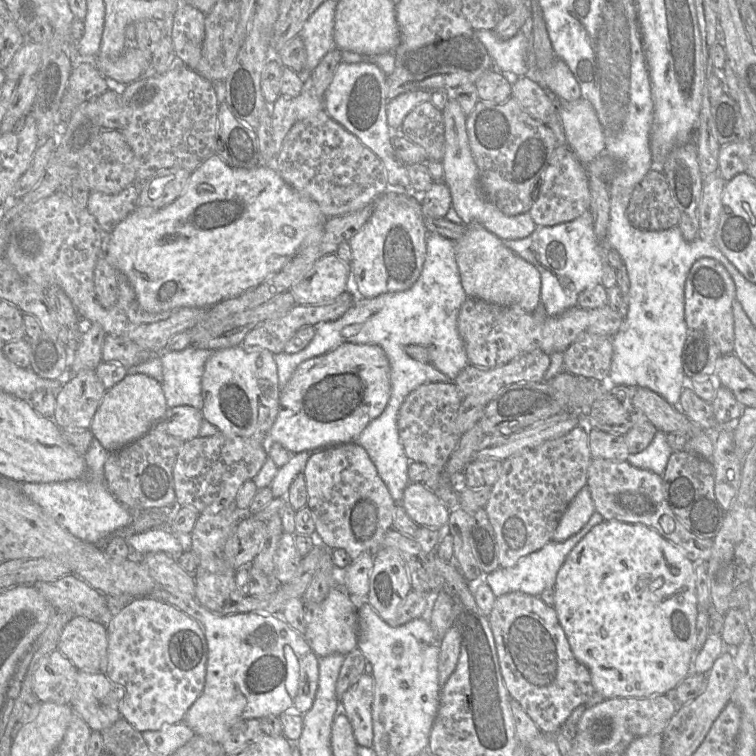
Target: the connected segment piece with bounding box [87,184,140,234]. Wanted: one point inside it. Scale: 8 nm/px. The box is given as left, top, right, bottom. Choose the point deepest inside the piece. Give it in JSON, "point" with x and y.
{"point":[109,210]}

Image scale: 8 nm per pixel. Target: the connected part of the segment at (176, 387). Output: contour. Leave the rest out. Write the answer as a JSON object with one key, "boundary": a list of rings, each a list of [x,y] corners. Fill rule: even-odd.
{"boundary":[[[188,346],[179,351],[156,352],[163,366],[161,385],[169,408],[188,405],[202,411],[204,366],[215,350]]]}

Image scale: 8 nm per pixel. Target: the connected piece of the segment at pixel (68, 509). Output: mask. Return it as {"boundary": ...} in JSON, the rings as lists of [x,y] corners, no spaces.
{"boundary":[[[93,437],[88,451],[83,455],[87,465],[84,477],[52,483],[13,484],[74,537],[98,545],[117,530],[128,526],[134,519],[134,512],[124,507],[107,486],[104,464],[109,453],[101,442]]]}

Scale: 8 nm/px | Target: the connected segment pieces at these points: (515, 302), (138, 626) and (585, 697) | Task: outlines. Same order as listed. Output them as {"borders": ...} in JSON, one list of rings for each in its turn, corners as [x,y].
{"borders":[[[[479,224],[467,225],[463,237],[455,242],[455,258],[462,287],[468,297],[500,306],[519,307],[533,313],[541,302],[541,275],[535,266],[512,252],[504,242]]],[[[140,597],[132,599],[115,612],[107,625],[107,633],[108,653],[106,675],[117,691],[118,708],[121,717],[141,733],[145,731],[157,731],[163,725],[183,722],[186,712],[201,694],[205,682],[208,646],[200,624],[184,612],[166,602],[162,602],[155,598]]],[[[510,592],[496,597],[487,618],[494,637],[501,675],[509,695],[521,705],[542,733],[554,736],[573,710],[586,703],[595,693],[591,674],[571,651],[555,609],[545,604],[539,596]]]]}

